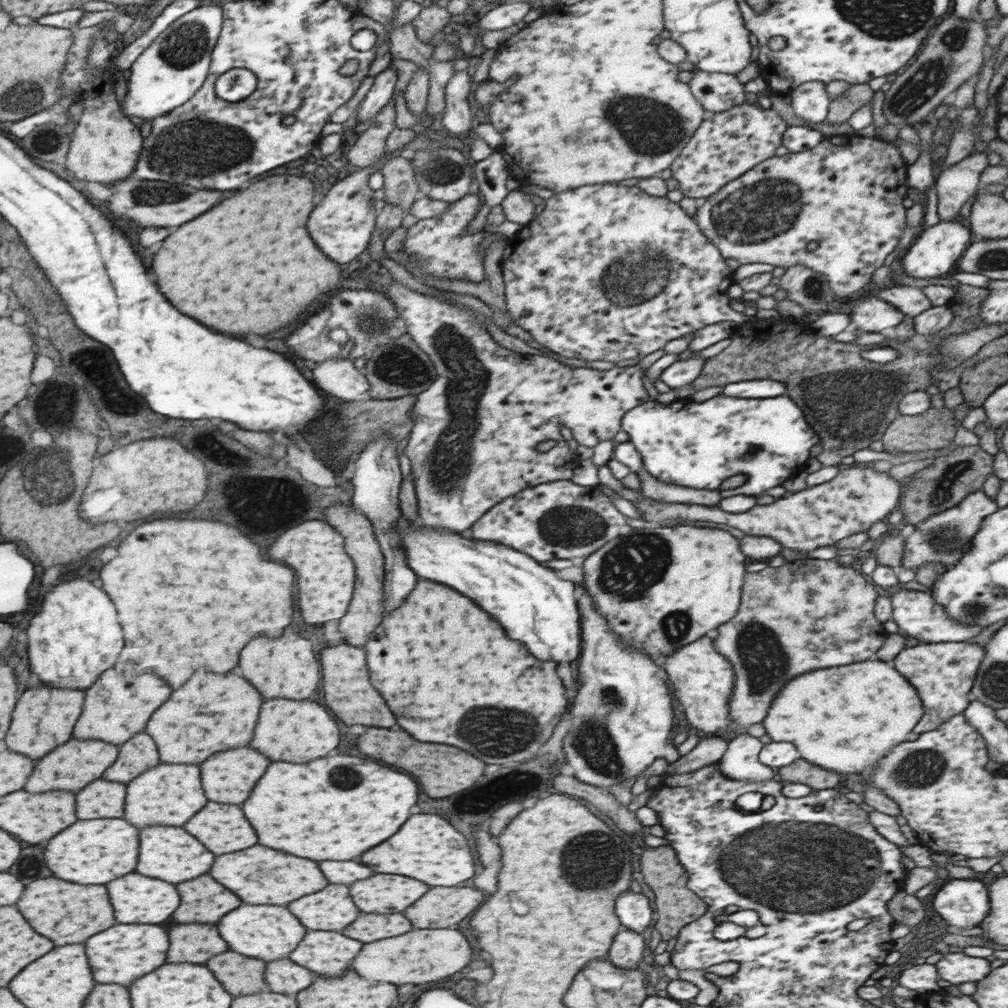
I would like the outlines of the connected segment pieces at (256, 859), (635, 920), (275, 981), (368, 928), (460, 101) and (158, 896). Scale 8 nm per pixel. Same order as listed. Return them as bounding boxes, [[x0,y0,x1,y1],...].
[[212,846,328,906],[616,892,652,934],[264,958,316,996],[341,912,410,944],[437,71,474,136],[106,872,181,924]]

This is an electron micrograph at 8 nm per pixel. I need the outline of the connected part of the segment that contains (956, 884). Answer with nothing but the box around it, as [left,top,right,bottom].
[932,879,990,930]

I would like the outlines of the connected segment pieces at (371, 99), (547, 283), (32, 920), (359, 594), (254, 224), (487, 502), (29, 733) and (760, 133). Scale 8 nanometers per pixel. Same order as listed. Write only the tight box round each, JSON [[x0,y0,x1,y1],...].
[[358,66,397,122],[501,183,753,363],[16,878,114,946],[324,502,384,647],[152,176,340,334],[386,279,651,534],[6,684,84,762],[670,102,787,199]]

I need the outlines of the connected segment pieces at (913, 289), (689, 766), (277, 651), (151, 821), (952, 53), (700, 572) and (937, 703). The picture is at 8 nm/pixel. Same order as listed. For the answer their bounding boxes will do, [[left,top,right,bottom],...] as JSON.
[[877,284,933,317],[664,737,729,777],[242,634,322,700],[124,763,208,828],[883,13,987,126],[582,526,746,661],[896,642,986,735]]

